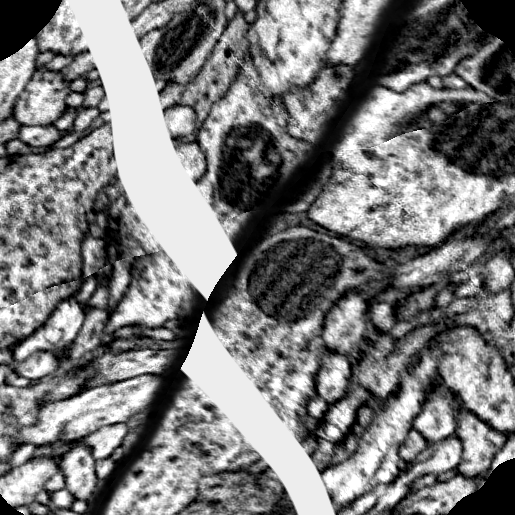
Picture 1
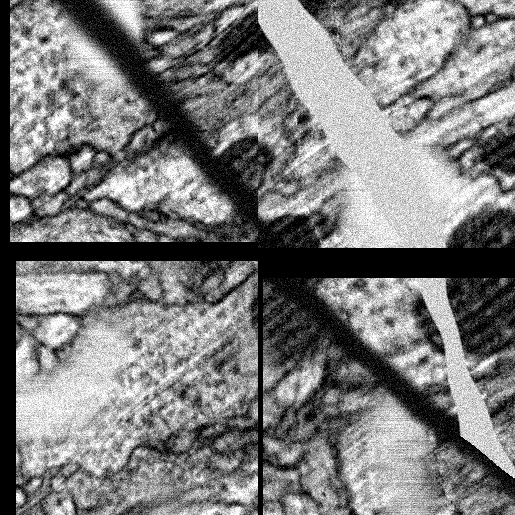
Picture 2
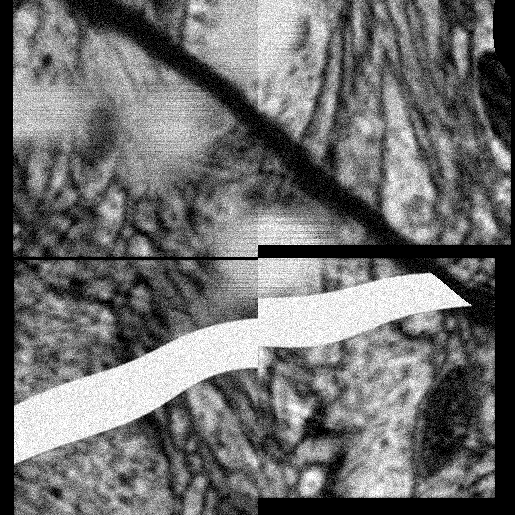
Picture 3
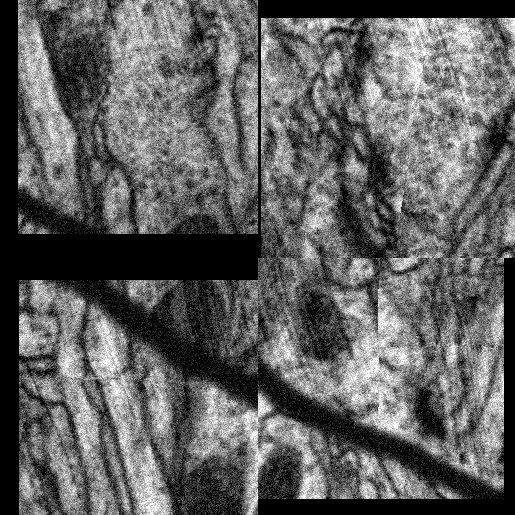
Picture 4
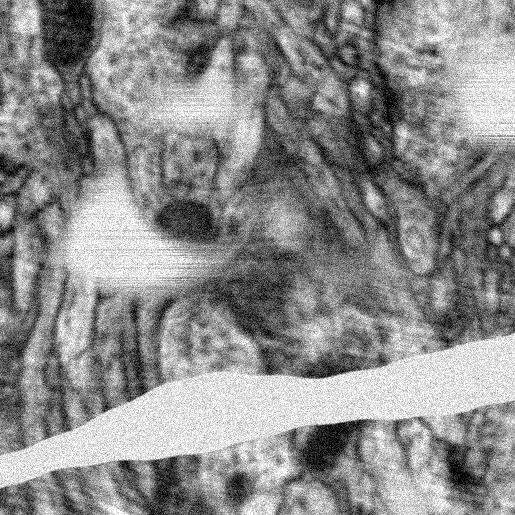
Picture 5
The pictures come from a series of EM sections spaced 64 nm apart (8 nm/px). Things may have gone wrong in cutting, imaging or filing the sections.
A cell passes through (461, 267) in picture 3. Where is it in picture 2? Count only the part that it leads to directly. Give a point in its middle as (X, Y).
(267, 511)

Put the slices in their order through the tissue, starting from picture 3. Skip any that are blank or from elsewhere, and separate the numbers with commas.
3, 5, 4, 1, 2

